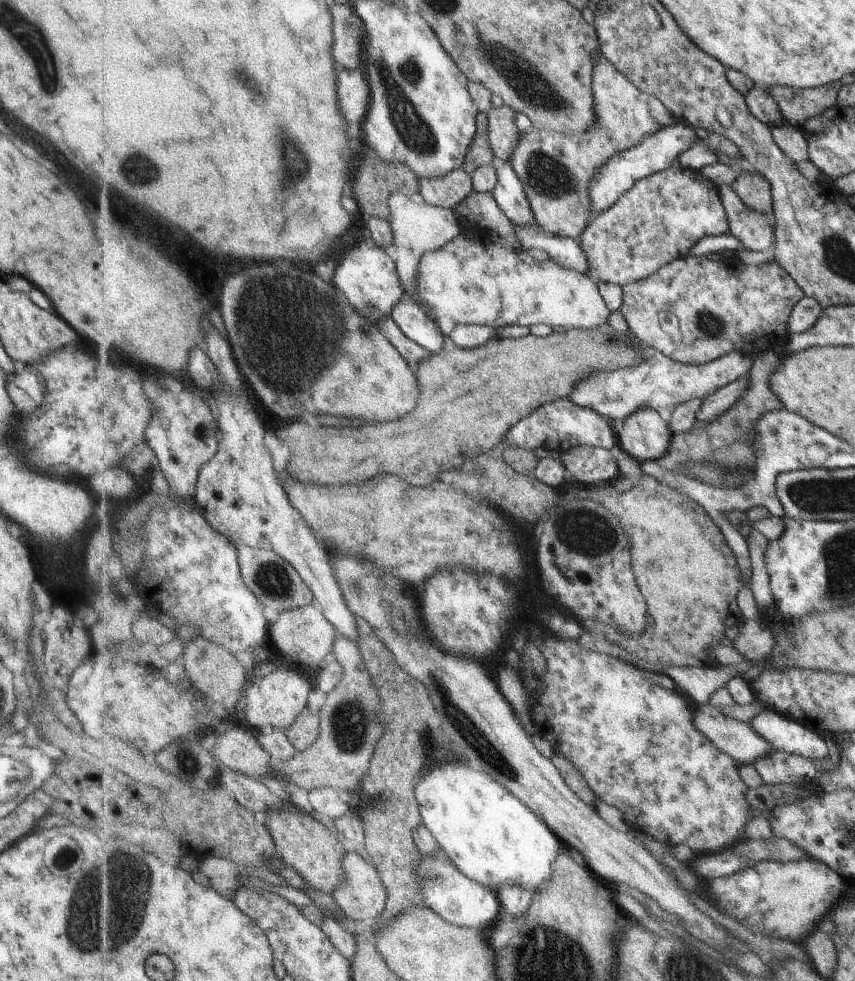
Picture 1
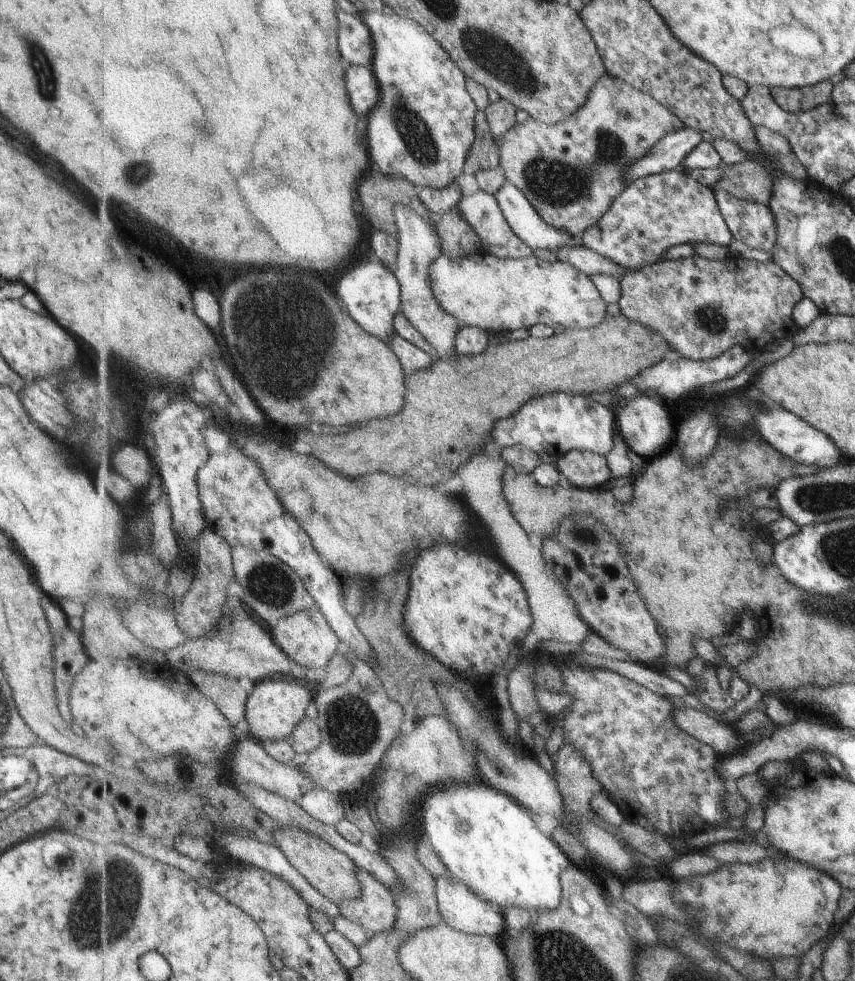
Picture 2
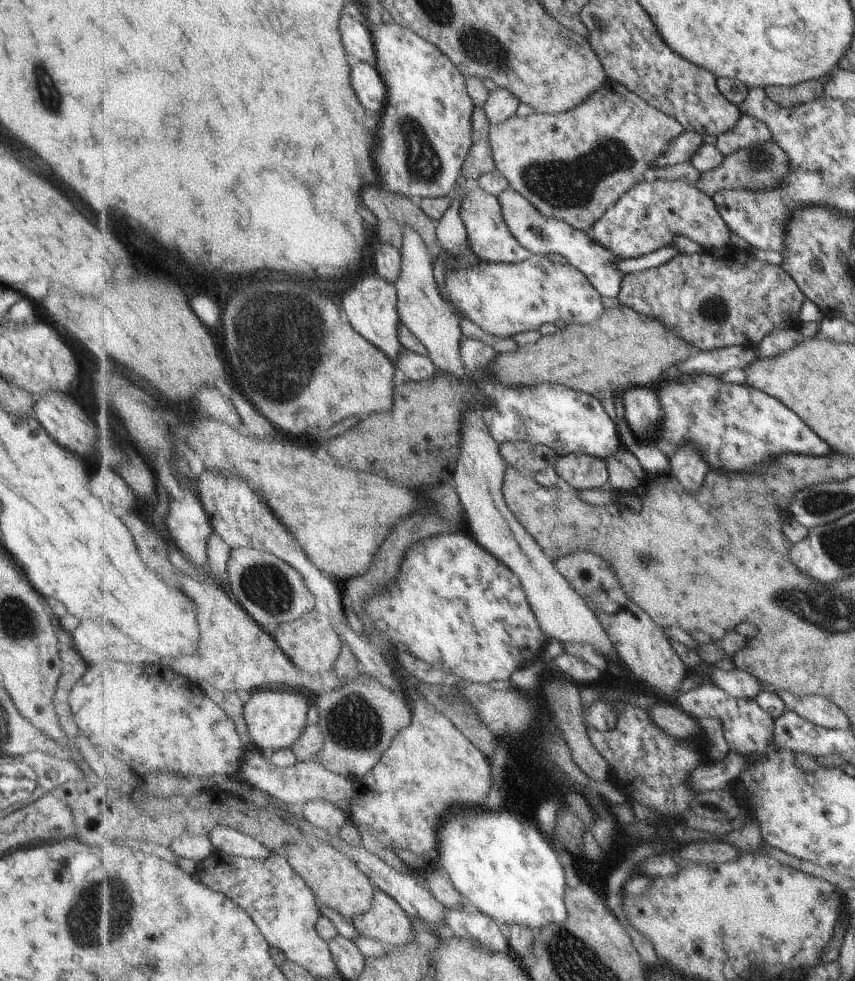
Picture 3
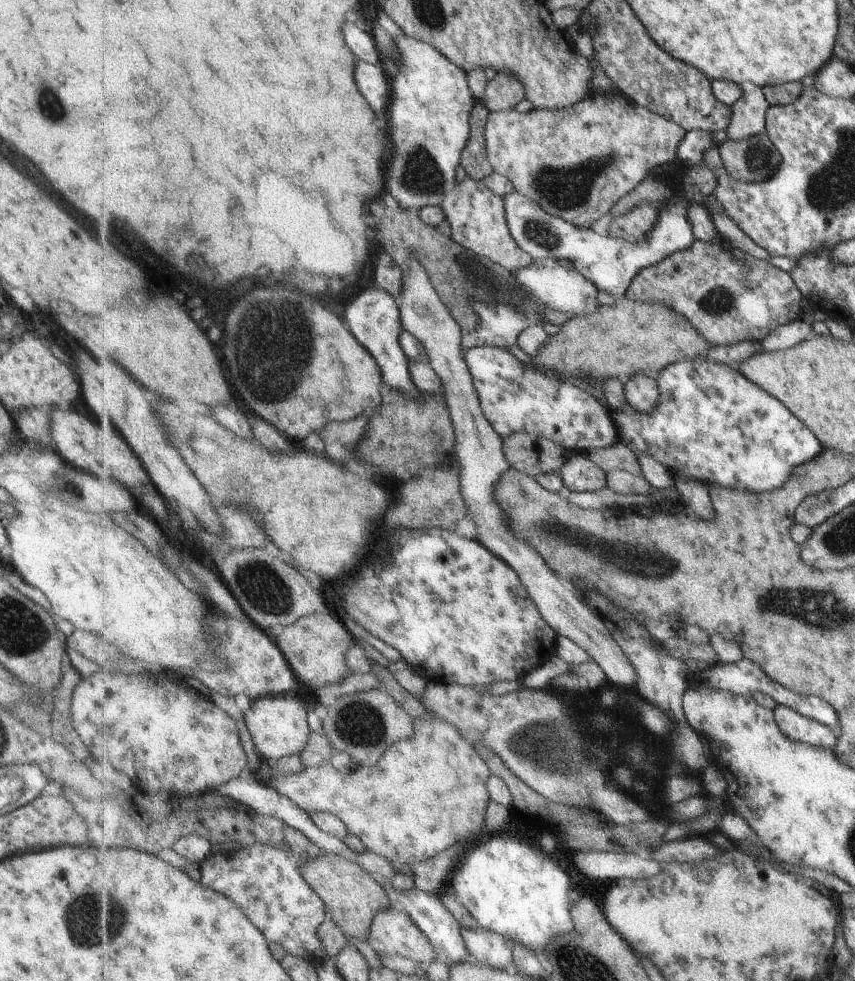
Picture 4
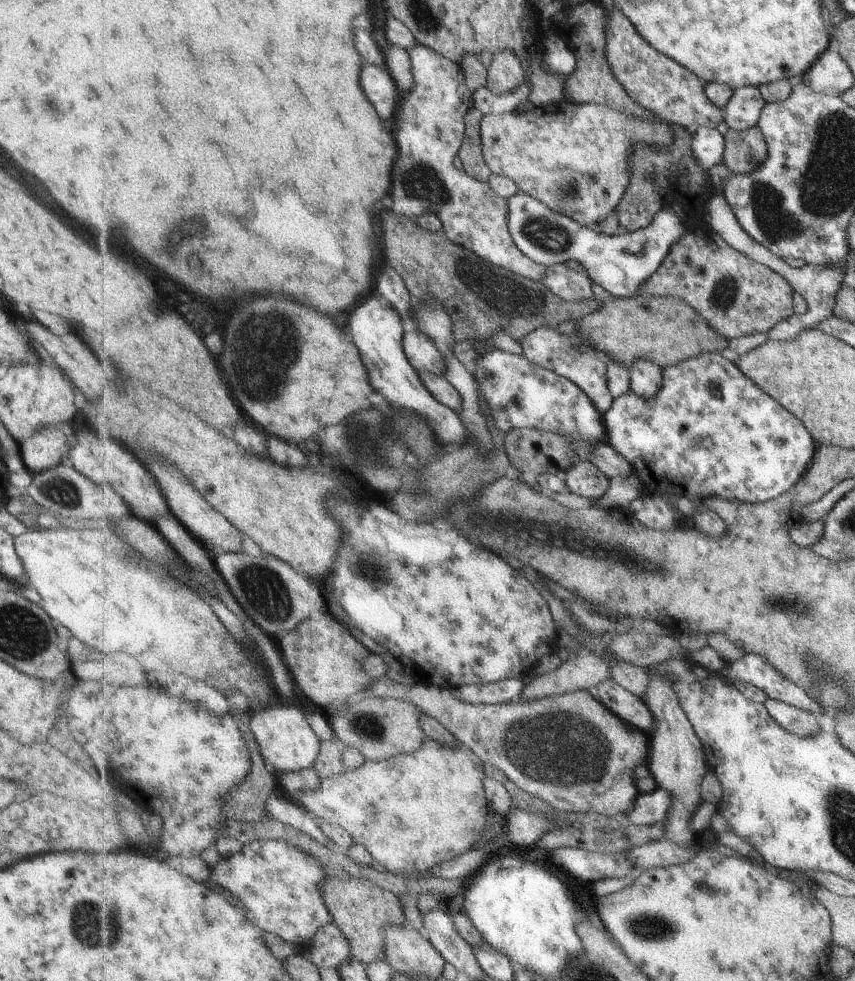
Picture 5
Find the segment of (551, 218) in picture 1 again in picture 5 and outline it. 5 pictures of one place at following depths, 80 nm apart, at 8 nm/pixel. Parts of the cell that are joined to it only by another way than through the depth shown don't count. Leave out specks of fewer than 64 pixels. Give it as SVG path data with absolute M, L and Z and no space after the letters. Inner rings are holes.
M565 102L563 106L539 106L532 111L485 115L480 130L484 158L494 174L512 178L520 192L530 194L557 212L590 226L609 216L623 200L630 185L632 169L628 158L637 145L655 145L657 152L666 149L674 133L669 122L636 119L603 105Z

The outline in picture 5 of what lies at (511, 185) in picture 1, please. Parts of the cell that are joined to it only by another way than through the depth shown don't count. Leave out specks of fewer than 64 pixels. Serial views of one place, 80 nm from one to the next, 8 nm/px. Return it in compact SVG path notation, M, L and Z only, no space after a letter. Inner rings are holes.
M518 192L508 202L511 234L526 255L548 267L577 260L590 278L615 299L639 295L640 289L666 260L671 247L691 229L688 224L683 225L685 216L679 206L675 210L662 210L645 230L606 236L565 213L553 210L530 194Z

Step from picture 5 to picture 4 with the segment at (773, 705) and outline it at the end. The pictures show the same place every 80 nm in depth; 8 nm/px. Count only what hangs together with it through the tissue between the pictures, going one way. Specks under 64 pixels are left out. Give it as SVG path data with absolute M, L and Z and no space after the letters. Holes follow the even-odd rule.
M780 704L775 706L773 714L778 730L786 738L793 740L793 742L799 742L799 744L834 750L838 739L835 738L830 727L805 718L805 716L799 715L797 711L790 710Z

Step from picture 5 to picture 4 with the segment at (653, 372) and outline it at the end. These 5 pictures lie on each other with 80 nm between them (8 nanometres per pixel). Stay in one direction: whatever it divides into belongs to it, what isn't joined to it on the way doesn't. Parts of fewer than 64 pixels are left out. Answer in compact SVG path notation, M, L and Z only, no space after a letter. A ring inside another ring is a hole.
M635 374L635 378L625 384L627 403L637 412L653 412L661 399L659 386L658 377Z

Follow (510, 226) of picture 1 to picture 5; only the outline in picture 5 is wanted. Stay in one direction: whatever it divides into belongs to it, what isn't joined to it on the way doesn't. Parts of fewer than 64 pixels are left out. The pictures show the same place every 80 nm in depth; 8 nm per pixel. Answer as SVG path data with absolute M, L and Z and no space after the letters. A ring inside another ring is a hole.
M425 45L414 46L408 53L413 94L403 93L405 102L401 102L403 110L397 118L399 162L395 162L393 186L395 212L416 219L435 213L442 220L443 232L452 243L511 272L542 281L548 266L526 255L514 241L508 199L495 192L488 181L472 177L462 166L455 166L457 152L466 138L466 114L474 106L474 94L462 67Z

